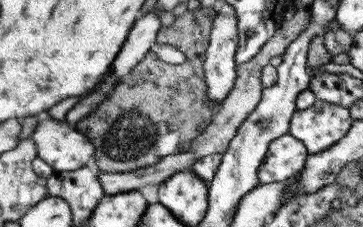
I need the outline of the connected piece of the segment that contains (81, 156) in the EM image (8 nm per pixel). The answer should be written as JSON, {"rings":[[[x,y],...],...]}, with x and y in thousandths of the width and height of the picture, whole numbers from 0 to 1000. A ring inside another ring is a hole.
{"rings":[[[113,507],[113,529],[85,595],[96,626],[105,687],[127,709],[149,753],[215,753],[256,692],[259,639],[245,608],[218,586],[182,533],[157,533],[135,507]]]}

